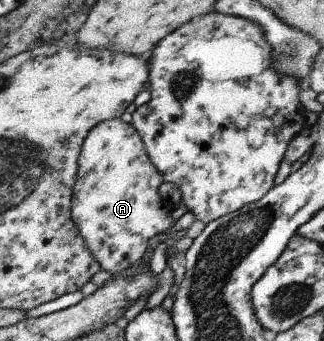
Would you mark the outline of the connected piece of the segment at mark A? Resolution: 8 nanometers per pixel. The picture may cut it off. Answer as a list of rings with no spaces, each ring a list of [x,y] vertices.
[[[120,118],[104,119],[87,132],[77,165],[70,199],[72,222],[100,269],[121,272],[135,265],[149,241],[173,223],[157,194],[162,177],[147,159],[133,126]]]

